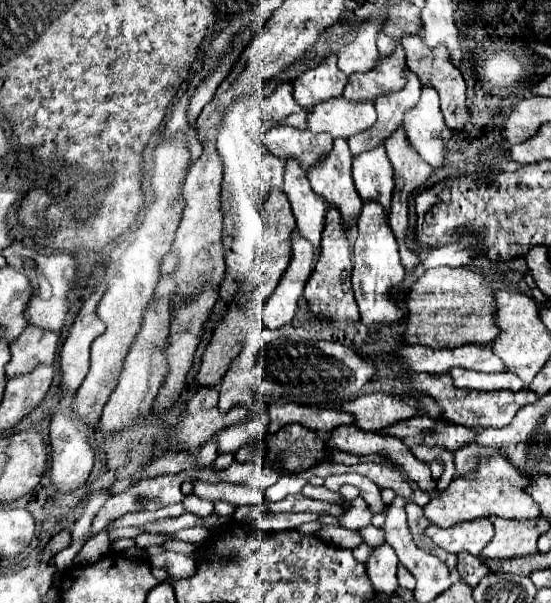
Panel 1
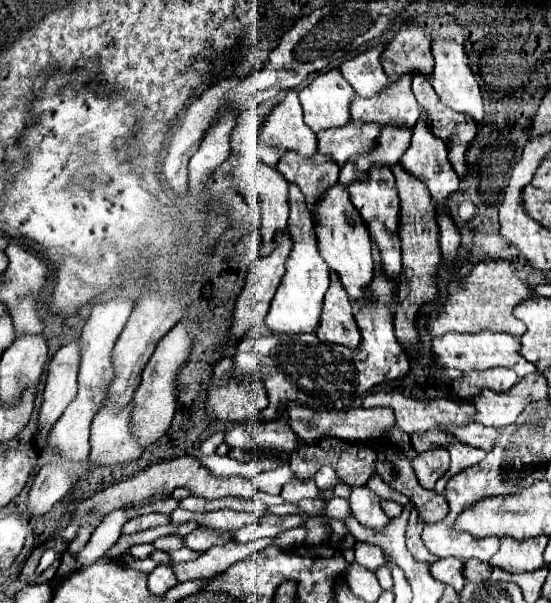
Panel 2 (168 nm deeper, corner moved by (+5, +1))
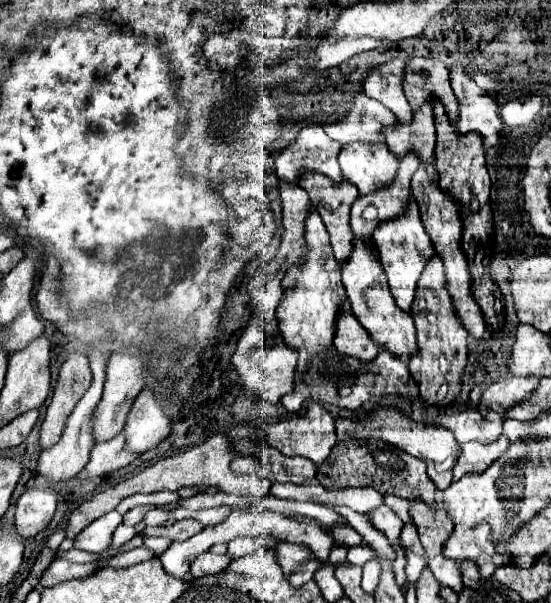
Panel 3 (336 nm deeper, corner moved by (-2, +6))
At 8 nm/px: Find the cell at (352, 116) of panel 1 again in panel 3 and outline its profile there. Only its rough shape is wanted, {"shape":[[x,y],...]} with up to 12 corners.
{"shape":[[348,143],[342,175],[370,193],[392,181],[398,159],[386,143]]}

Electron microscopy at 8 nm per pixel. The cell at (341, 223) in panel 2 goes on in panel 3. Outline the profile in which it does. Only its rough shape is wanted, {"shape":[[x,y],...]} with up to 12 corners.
{"shape":[[360,237],[342,269],[352,313],[396,357],[416,353],[414,321]]}

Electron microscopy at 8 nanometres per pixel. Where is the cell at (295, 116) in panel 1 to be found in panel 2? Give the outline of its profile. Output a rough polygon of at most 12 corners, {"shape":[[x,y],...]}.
{"shape":[[295,92],[273,108],[259,154],[275,166],[285,152],[317,154]]}

